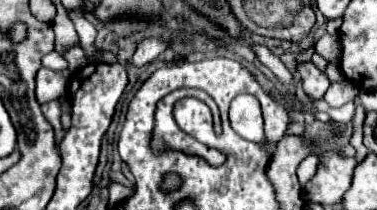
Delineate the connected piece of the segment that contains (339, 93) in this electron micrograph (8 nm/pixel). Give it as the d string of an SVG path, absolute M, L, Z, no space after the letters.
M343 80L341 82L332 83L325 93L327 103L331 108L339 108L353 101L359 94L359 89Z

